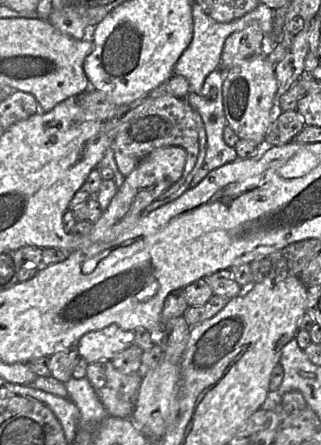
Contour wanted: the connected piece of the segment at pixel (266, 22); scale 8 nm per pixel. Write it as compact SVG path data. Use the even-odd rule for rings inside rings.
M195 1L192 3L193 36L191 43L182 53L174 66L174 75L185 77L189 82L190 93L200 95L206 77L221 65L222 50L225 40L229 35L244 29L251 23L257 23L265 36L265 48L274 48L273 43L273 20L274 9L265 4L259 4L255 9L245 14L243 17L228 23L218 23L210 18Z

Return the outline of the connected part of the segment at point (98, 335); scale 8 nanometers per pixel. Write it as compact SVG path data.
M117 324L91 331L77 342L79 356L87 363L112 360L118 353L134 343L135 332L126 331Z

